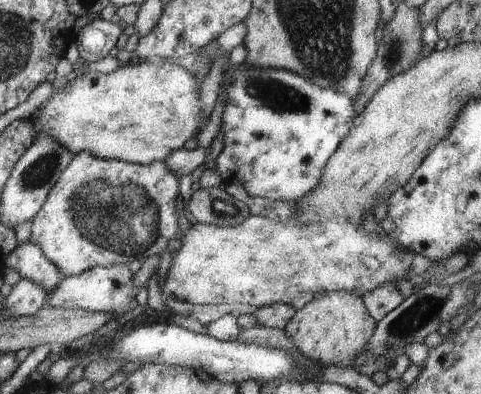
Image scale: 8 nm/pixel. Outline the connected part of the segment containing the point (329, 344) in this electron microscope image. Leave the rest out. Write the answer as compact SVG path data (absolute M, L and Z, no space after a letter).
M329 291L298 309L284 331L305 357L323 365L349 365L369 346L376 330L364 298L349 291Z

